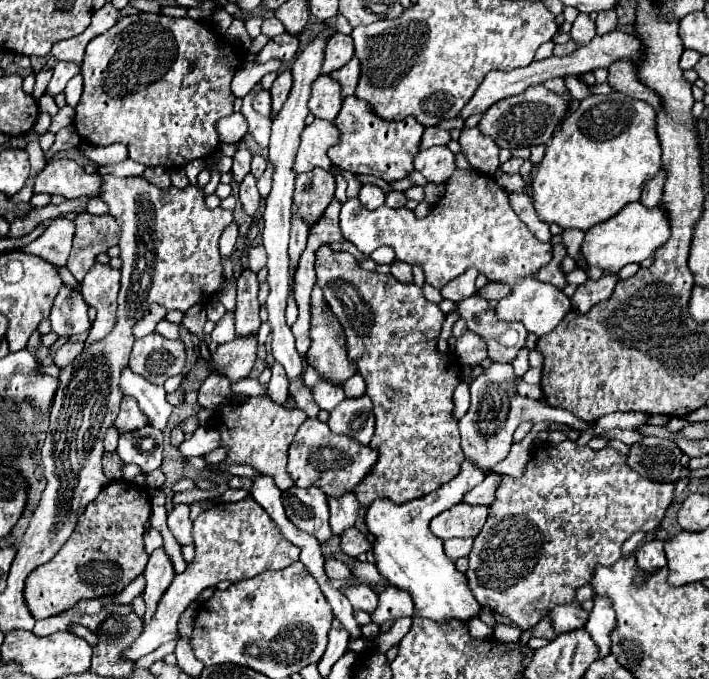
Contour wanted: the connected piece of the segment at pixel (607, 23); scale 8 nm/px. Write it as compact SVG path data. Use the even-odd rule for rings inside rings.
M615 10L611 12L601 12L595 20L597 24L597 34L607 34L607 32L613 32L617 28L617 16L615 16Z

